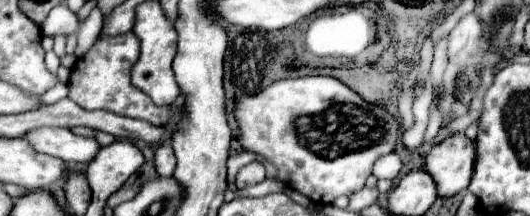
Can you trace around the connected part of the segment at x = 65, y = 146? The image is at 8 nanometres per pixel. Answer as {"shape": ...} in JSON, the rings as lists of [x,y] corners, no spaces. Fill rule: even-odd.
{"shape":[[[38,127],[28,131],[24,139],[38,153],[58,157],[66,163],[88,163],[100,149],[96,139],[78,137],[64,127]]]}

